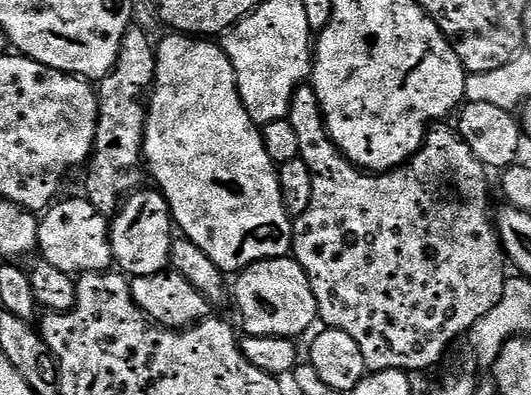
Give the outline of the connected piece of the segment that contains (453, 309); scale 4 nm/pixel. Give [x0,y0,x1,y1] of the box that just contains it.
[289,83,508,375]

